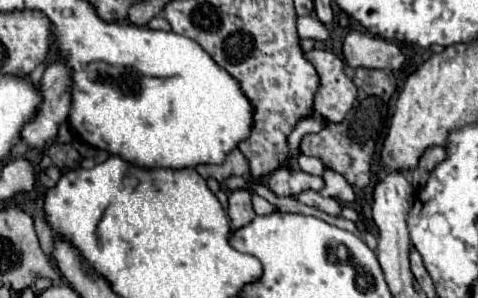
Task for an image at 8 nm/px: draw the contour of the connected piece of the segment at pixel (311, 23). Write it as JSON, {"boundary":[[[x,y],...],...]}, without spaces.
{"boundary":[[[300,16],[298,34],[300,34],[300,38],[314,38],[314,40],[322,42],[328,38],[328,26],[324,22],[320,22],[316,16]]]}

